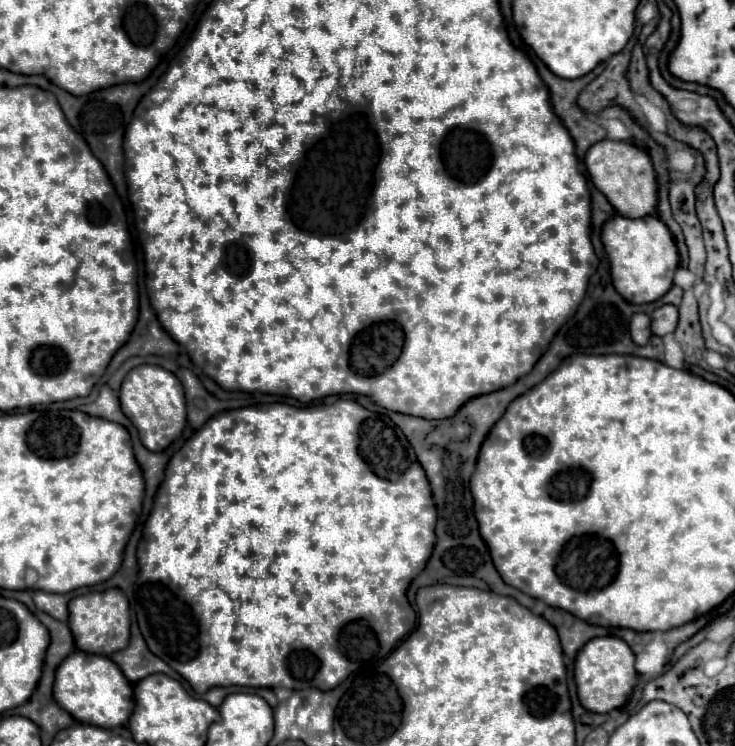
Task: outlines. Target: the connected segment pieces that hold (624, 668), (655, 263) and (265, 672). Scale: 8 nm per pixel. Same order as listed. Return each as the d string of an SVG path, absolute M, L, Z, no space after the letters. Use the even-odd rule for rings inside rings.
M616 636L592 638L578 652L574 664L574 676L582 706L590 712L610 712L614 708L620 708L630 698L632 688L638 680L638 672L634 668L634 652L622 638Z
M614 216L602 228L602 244L610 258L610 276L614 288L624 300L632 304L646 304L662 298L672 288L672 278L680 256L668 226L658 216Z
M342 398L342 400L334 402L334 404L320 404L320 406L308 406L308 408L296 408L296 406L290 406L290 404L268 404L266 410L254 408L254 406L250 406L250 408L238 408L238 410L226 410L226 412L220 412L220 414L212 416L172 456L172 460L170 460L170 464L166 468L166 478L164 478L164 482L160 484L160 488L156 492L152 512L150 512L150 516L146 520L146 526L144 526L144 536L142 536L140 544L138 544L140 578L136 580L136 588L134 588L136 590L136 600L138 600L138 610L136 610L136 614L138 614L138 626L140 626L142 634L144 634L144 640L148 644L150 652L156 654L158 658L162 658L168 666L172 666L194 688L194 692L198 692L198 694L204 694L204 692L208 692L208 688L214 688L214 686L234 686L234 684L236 686L252 686L252 688L264 688L264 686L266 688L276 688L276 686L284 686L284 688L290 688L290 690L302 690L302 688L332 690L338 684L342 684L352 672L356 672L364 662L368 662L368 660L378 662L378 660L386 658L392 652L390 650L390 636L392 636L392 648L396 648L396 644L414 628L414 624L416 624L416 612L408 604L406 590L408 590L408 584L412 582L412 578L416 578L424 570L424 566L426 566L426 562L428 562L428 558L432 554L432 548L434 548L434 542L436 542L434 528L436 528L436 504L434 504L434 498L432 498L432 490L430 490L430 482L426 478L426 472L420 466L420 462L416 460L414 448L408 444L408 440L402 434L402 430L388 416L374 414L374 412L366 410L364 406L360 406L352 398ZM366 456L378 456L378 460L376 460L378 462L378 470L372 468L372 462Z

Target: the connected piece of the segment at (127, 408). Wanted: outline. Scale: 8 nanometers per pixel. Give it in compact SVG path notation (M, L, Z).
M142 364L132 368L122 382L120 404L124 414L138 428L140 440L148 450L166 450L186 426L186 398L182 382L162 366Z

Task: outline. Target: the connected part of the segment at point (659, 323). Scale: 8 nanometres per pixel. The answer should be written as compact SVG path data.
M664 304L654 310L652 314L652 334L656 336L666 336L674 332L678 324L678 308L672 304Z

